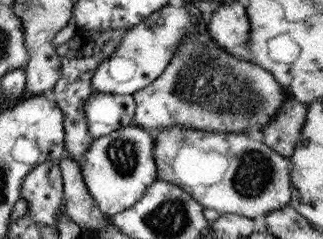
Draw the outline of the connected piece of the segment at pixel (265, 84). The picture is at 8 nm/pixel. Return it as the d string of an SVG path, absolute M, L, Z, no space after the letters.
M189 32L181 40L166 68L148 86L131 94L134 101L132 125L152 134L172 125L219 133L242 133L248 128L261 131L264 125L271 123L288 95L267 70L256 66L250 60L238 60L220 53L219 50L224 46L215 43L211 36L203 47L194 46L191 42L196 33Z

